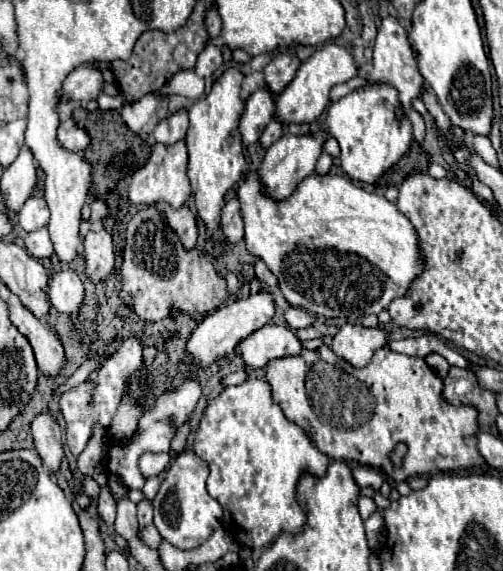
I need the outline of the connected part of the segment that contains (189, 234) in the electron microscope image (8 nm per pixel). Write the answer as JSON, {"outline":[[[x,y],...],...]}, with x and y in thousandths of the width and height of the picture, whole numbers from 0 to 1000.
{"outline":[[[318,354],[314,364],[330,378],[342,403],[350,403],[350,410],[358,410],[358,420],[366,424],[366,431],[382,434],[394,417],[394,389],[390,389],[386,368],[374,357],[366,357],[362,364],[342,364],[330,354]]]}

